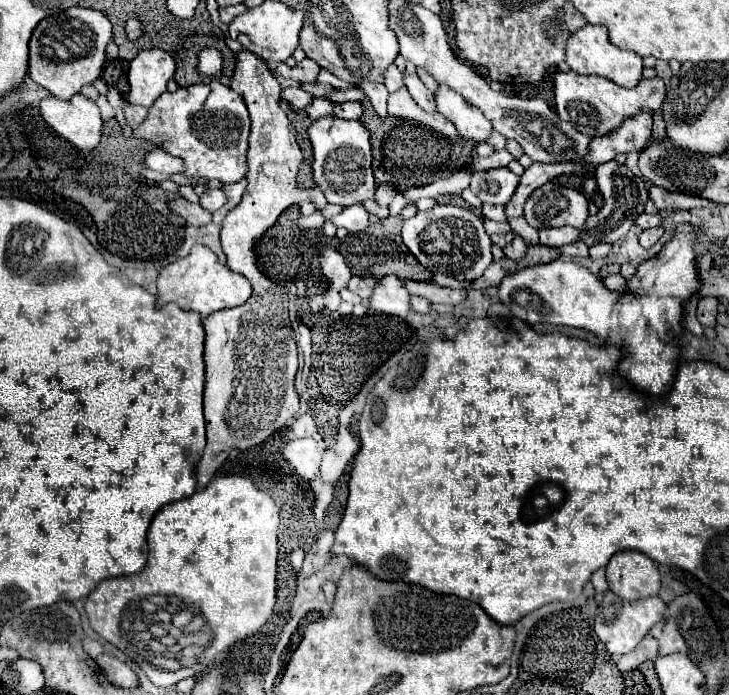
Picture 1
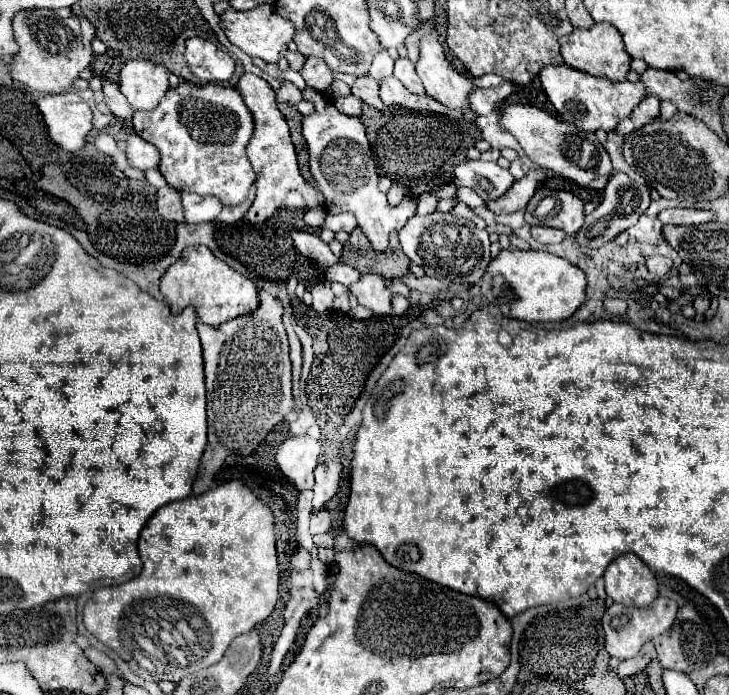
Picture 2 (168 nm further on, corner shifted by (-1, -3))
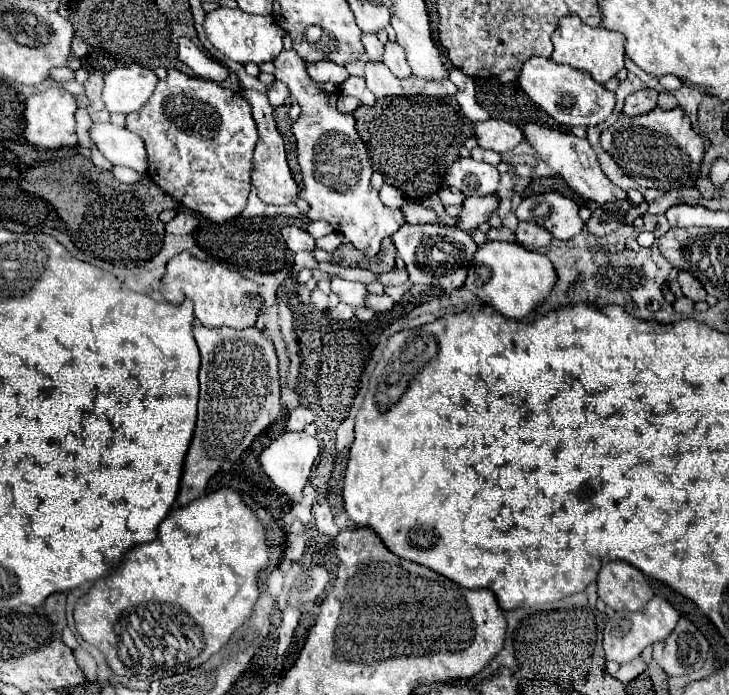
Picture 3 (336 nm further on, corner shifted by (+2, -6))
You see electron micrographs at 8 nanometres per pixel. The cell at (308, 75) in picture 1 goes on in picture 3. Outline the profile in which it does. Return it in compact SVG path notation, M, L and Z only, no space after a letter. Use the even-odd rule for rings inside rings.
M319 60L319 62L309 62L307 72L315 82L331 82L331 84L341 84L349 74L343 66L333 64L329 60Z

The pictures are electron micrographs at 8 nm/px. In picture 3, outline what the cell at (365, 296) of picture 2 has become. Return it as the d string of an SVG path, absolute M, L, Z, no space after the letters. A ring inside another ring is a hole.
M333 276L331 290L339 296L341 302L345 302L353 308L359 308L365 304L367 290L365 290L365 284L361 284L361 282L351 282L351 280L343 280L339 276Z

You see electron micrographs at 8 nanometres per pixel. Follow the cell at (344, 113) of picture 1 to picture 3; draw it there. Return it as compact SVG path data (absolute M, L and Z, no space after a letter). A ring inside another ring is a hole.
M341 94L339 100L337 100L337 108L339 108L341 112L353 112L357 106L359 106L359 100L353 98L353 96L345 96L345 94Z

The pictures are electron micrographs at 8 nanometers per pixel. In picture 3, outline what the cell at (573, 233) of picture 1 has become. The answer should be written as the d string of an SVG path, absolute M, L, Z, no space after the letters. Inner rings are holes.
M519 222L515 228L515 242L519 242L521 246L535 250L541 246L547 246L551 242L553 236L549 236L549 232L545 232L545 228L533 224L533 222Z

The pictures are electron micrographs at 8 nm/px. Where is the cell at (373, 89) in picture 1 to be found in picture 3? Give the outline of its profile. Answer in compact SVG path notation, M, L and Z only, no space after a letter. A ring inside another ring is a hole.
M349 76L349 78L341 84L341 88L343 88L345 94L359 98L359 100L361 100L363 104L367 104L367 106L373 106L373 104L375 104L375 96L373 96L373 92L365 86L365 78L361 78L361 76Z

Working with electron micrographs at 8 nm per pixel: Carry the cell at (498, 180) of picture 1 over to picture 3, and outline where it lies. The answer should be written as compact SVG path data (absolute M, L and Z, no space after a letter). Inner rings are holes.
M459 158L449 170L445 180L455 186L459 192L463 192L465 196L489 196L497 192L499 186L499 172L495 166L487 164L487 162L475 162L473 158Z

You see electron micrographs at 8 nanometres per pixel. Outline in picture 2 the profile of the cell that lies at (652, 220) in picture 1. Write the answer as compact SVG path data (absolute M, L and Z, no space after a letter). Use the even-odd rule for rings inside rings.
M666 209L658 213L658 219L662 225L672 223L672 225L700 225L708 223L712 219L712 211L698 211L698 209Z

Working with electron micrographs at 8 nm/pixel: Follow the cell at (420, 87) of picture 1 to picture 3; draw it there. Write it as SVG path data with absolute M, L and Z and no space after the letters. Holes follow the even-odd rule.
M389 40L389 42L385 44L383 62L385 62L385 64L391 68L391 72L393 72L395 76L399 76L399 78L407 78L409 72L411 72L409 64L407 64L407 60L405 60L403 48L401 48L397 42L393 42L393 40Z

